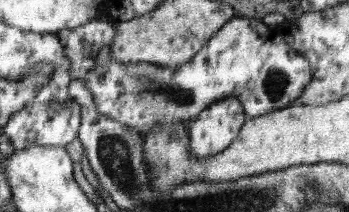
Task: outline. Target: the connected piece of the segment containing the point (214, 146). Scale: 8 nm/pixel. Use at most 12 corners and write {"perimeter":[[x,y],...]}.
{"perimeter":[[239,94],[192,120],[197,159],[220,154],[248,121]]}

